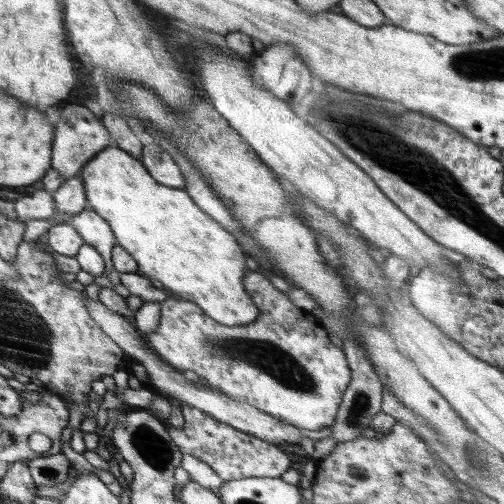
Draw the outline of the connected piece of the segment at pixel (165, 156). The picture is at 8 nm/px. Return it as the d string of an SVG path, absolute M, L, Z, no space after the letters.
M150 143L143 148L141 161L148 172L164 186L178 189L186 187L180 166L158 143Z

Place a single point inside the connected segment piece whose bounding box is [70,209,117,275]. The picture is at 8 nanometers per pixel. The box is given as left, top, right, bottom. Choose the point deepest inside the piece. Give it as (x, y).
(95, 231)

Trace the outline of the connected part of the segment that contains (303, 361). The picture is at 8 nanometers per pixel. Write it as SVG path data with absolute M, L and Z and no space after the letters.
M262 270L250 271L248 278L243 278L243 285L248 286L248 294L252 294L252 298L256 298L255 305L260 306L260 322L249 322L244 326L224 326L224 323L216 322L195 302L176 300L170 295L160 302L158 328L145 336L148 345L160 359L180 372L190 370L212 389L222 391L236 401L246 402L257 410L264 410L264 413L280 418L280 422L288 422L308 430L330 426L338 416L343 396L350 385L349 363L346 362L347 356L344 356L346 352L342 352L328 340L325 328L320 328L314 315L310 316L310 312L290 302L280 289L276 290L266 280L266 276L262 276Z

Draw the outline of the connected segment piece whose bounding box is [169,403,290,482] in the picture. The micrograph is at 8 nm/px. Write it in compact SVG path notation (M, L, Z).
M180 404L180 410L185 423L180 429L169 427L171 438L175 439L180 450L208 464L225 482L251 477L278 478L290 468L290 457L286 452L272 446L267 440L220 422L220 419L188 404Z

